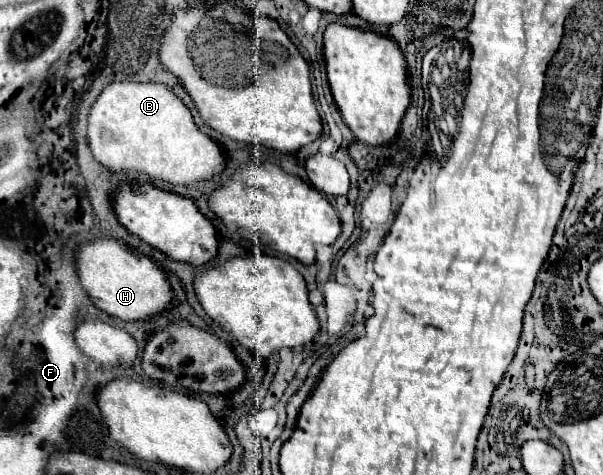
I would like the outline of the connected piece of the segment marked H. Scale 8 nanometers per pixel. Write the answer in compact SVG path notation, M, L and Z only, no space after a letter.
M98 238L84 244L78 250L76 270L94 306L114 318L128 322L144 320L166 310L172 302L172 290L166 274L148 256L134 254L134 250L120 240Z

